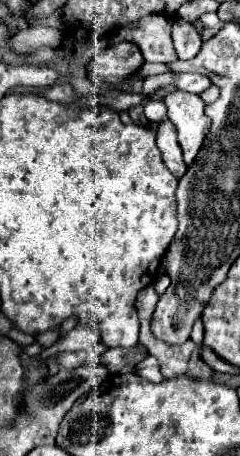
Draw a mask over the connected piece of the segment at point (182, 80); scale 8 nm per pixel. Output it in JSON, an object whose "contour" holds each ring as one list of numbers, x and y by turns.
{"contour":[[178,73,174,87,182,89,182,91,190,91,190,93,202,93,212,85,210,77,200,75,200,73]]}

